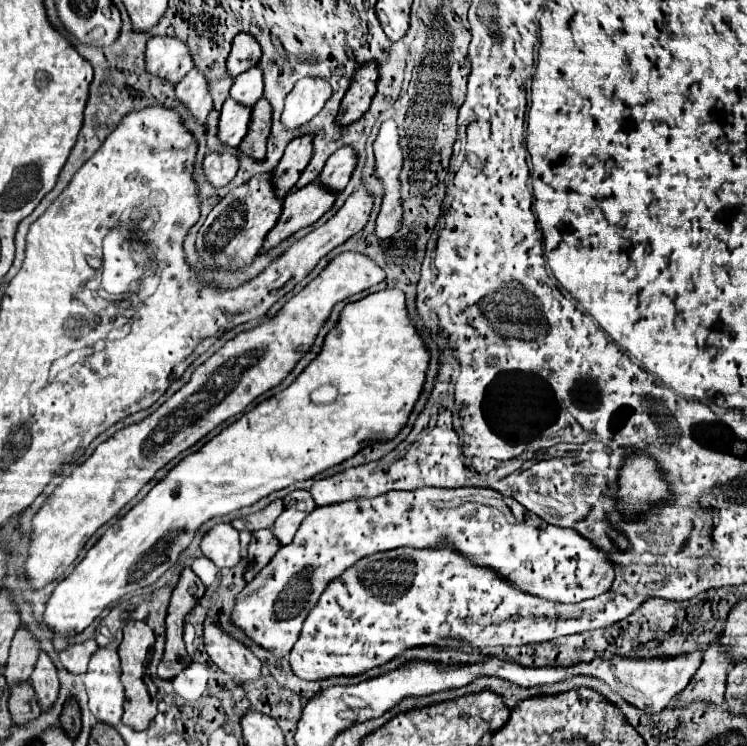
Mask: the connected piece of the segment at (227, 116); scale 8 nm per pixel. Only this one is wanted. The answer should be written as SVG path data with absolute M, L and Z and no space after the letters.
M227 98L219 116L219 126L217 126L219 142L229 148L237 148L243 136L247 134L249 116L251 116L251 108L245 108L235 100Z

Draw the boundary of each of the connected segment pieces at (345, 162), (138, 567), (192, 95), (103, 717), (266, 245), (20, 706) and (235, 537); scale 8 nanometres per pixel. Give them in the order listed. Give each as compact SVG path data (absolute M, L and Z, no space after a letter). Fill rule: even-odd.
M345 146L327 160L327 166L319 174L319 178L323 178L323 182L331 182L335 190L343 190L351 178L353 168L355 168L355 152L349 146Z
M381 290L357 302L349 302L341 310L335 328L325 336L317 358L309 362L309 366L289 388L263 400L239 420L223 428L213 440L205 442L197 452L185 456L113 526L113 532L105 532L95 546L89 548L73 572L53 590L45 608L43 624L59 634L77 634L85 630L111 602L117 602L137 588L157 582L177 562L179 554L189 548L197 528L203 522L251 506L263 496L269 496L271 492L287 488L299 480L313 478L319 472L355 456L369 442L395 438L419 398L427 362L427 348L407 316L405 294L401 290ZM323 384L335 386L339 392L337 398L329 404L311 402L311 392Z
M191 70L177 86L175 96L181 104L187 106L187 110L193 114L193 118L203 124L207 114L211 112L211 94L207 88L207 80L201 72Z
M111 646L97 648L97 652L91 656L87 672L83 674L83 682L89 694L89 710L97 720L111 726L121 720L125 702L119 676L119 656Z
M311 182L305 188L299 188L287 194L283 202L283 214L275 224L275 230L267 234L267 242L263 242L263 250L259 254L279 246L285 238L293 236L297 230L311 226L319 220L335 202L335 194L331 194L325 186Z
M19 682L11 686L9 712L15 724L25 724L27 720L37 718L41 714L41 706L35 698L35 690L29 682Z
M217 524L205 534L201 550L215 566L233 568L241 560L239 532L231 524Z

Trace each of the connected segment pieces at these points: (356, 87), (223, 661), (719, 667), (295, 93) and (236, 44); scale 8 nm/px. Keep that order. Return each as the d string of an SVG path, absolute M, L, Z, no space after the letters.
M373 62L361 66L355 72L347 94L341 100L341 108L337 116L339 126L349 126L357 122L369 110L371 98L375 94L375 82L377 82L377 66Z
M207 618L203 624L203 638L211 660L225 670L237 684L257 680L261 674L261 660L251 652L249 646L229 636L215 620Z
M719 634L719 638L711 642L711 646L707 646L703 654L703 664L699 666L697 674L691 678L687 688L679 692L679 698L671 702L671 706L687 706L691 700L697 700L697 698L715 702L715 704L723 702L725 680L727 680L731 662L727 662L727 654L723 654L723 646L719 642L721 638L723 636Z
M303 78L285 98L285 110L281 114L281 124L287 130L295 130L311 120L327 98L331 96L331 86L319 78Z
M239 34L233 40L233 48L227 58L227 70L235 78L237 74L243 74L243 70L255 66L259 58L261 58L261 48L255 42L255 38L251 38L249 34Z

